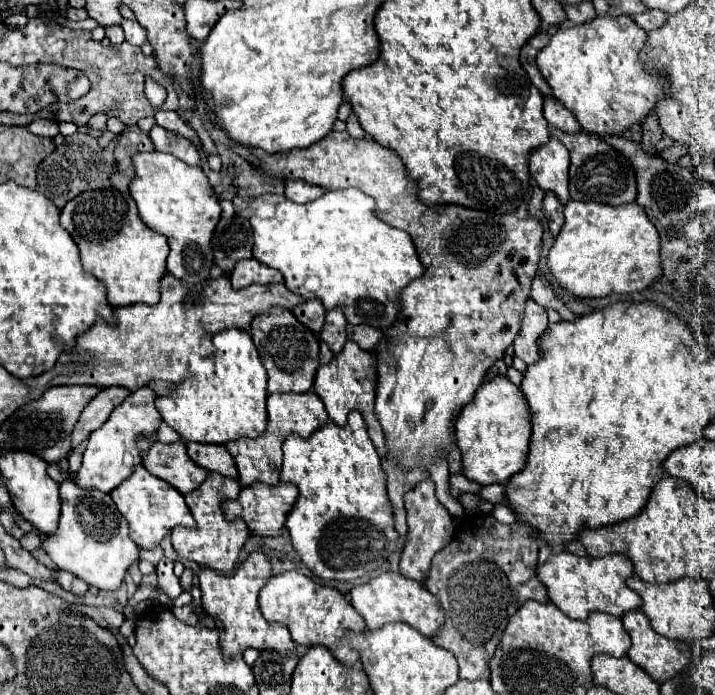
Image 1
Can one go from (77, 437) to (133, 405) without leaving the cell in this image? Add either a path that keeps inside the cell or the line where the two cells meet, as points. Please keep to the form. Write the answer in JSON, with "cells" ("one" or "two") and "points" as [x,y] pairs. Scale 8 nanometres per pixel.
{"cells":"two","points":[[88,440],[90,433],[99,429],[108,420],[112,411],[118,405],[121,405],[131,392]]}

